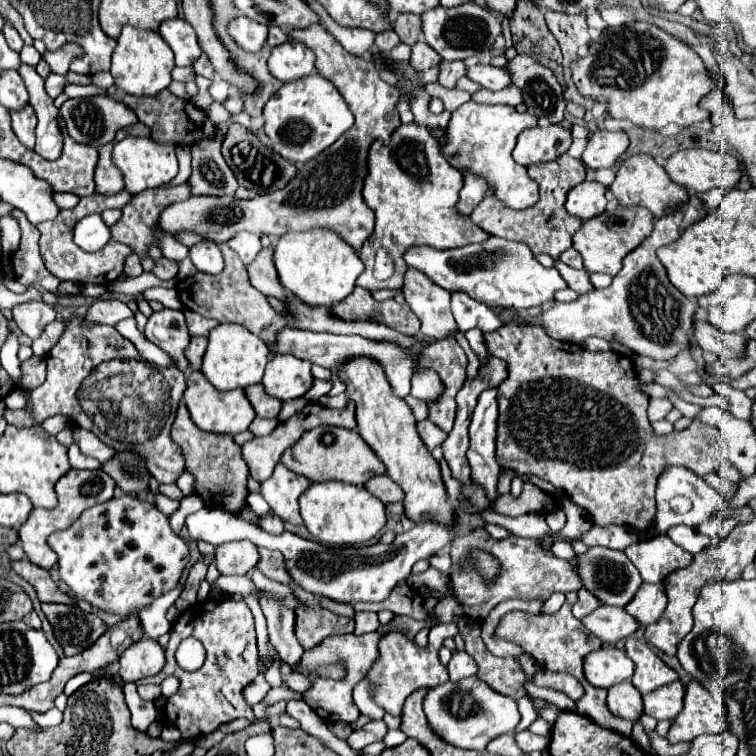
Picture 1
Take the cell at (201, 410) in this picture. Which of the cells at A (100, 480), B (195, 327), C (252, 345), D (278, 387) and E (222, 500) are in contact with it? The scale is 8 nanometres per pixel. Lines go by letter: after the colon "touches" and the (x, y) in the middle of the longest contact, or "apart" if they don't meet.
A: apart
B: apart
C: touches (217, 387)
D: apart
E: touches (199, 427)

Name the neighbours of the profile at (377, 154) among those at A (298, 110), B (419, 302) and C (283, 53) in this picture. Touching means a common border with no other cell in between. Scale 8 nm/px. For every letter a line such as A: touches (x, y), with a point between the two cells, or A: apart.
A: apart
B: touches (403, 280)
C: apart

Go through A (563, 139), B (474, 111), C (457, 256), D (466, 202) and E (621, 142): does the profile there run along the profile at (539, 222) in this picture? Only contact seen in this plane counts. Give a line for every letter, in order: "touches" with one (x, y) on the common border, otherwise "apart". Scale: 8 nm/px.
A: touches (546, 161)
B: touches (525, 207)
C: touches (514, 240)
D: touches (478, 202)
E: touches (584, 165)

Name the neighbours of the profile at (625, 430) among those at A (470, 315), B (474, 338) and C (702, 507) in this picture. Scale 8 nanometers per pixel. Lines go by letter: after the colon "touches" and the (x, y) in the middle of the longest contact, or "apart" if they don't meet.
A: touches (494, 330)
B: touches (486, 344)
C: touches (657, 481)

